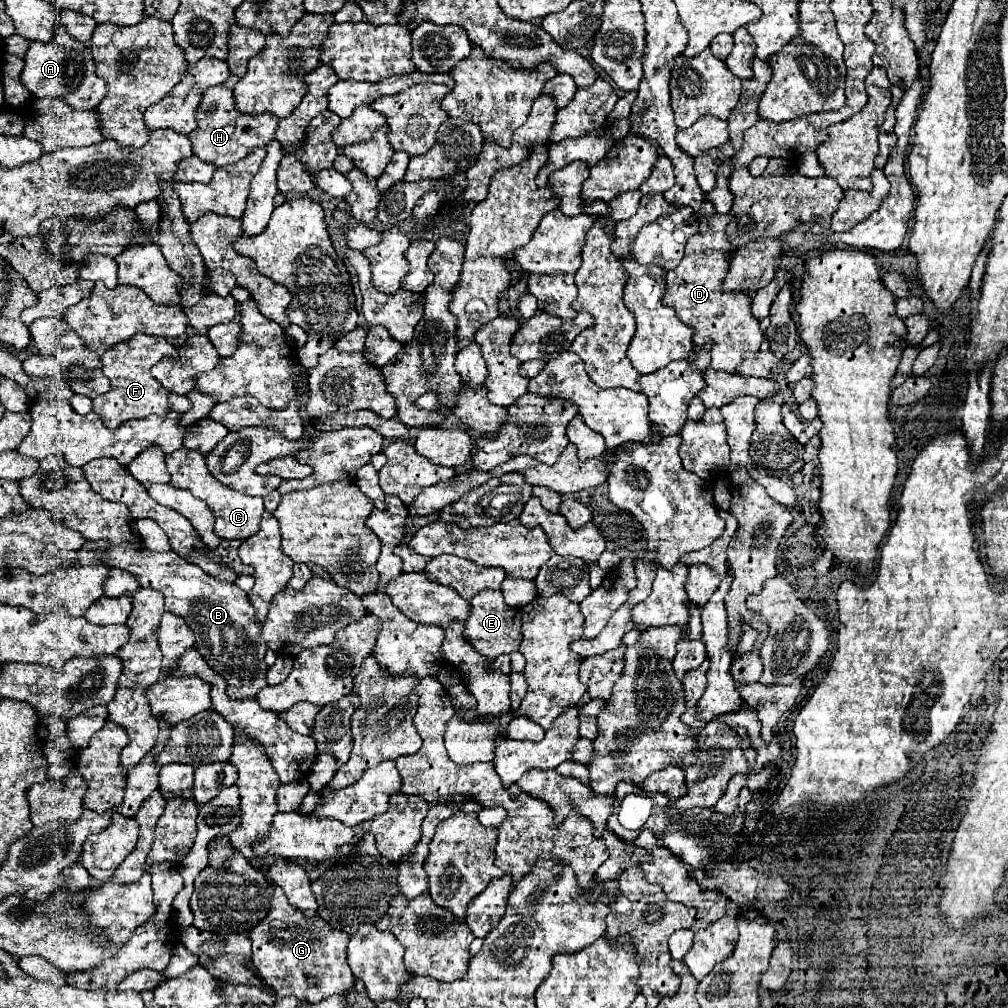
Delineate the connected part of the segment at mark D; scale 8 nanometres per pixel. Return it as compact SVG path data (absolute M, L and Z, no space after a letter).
M711 215L707 233L695 233L687 239L685 257L677 269L667 271L667 291L663 305L673 307L677 317L693 327L693 343L715 343L711 347L711 367L733 373L745 353L757 353L765 343L759 321L751 315L751 297L747 293L723 293L721 283L729 269L725 227L731 215Z

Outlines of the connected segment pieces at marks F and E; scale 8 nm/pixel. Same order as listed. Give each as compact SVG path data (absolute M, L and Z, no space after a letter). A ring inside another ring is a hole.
M135 333L131 339L117 343L103 357L103 375L111 381L111 391L93 399L93 413L97 413L103 423L121 425L129 419L145 419L147 415L165 415L169 411L169 391L165 391L153 377L151 367L163 359L163 355L177 355L177 349L161 337Z
M485 589L479 595L475 595L471 601L471 613L465 621L465 639L473 645L475 651L479 651L485 659L495 659L503 653L513 653L519 649L521 643L521 613L519 609L513 609L505 603L501 591Z

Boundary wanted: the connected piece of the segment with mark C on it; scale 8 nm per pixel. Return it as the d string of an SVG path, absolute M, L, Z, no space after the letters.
M177 449L175 453L165 457L167 469L171 473L171 485L173 487L181 487L191 491L197 499L203 499L209 509L215 515L215 535L219 535L221 539L233 541L245 541L251 535L255 535L260 529L261 515L263 515L263 497L245 495L239 491L233 491L231 487L225 487L221 483L217 483L217 479L213 479L213 475L209 475L207 467L205 467L205 455L201 455L201 451L197 449Z

